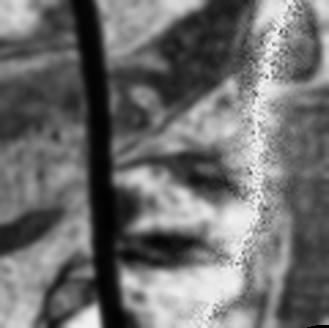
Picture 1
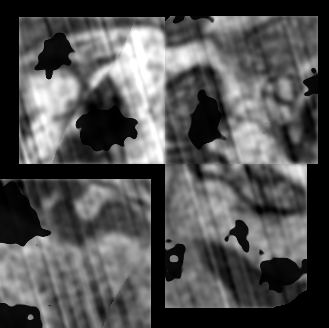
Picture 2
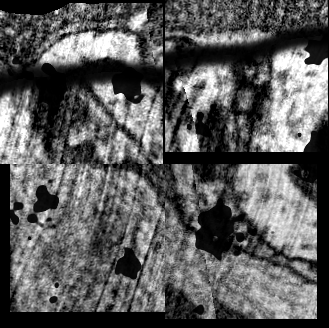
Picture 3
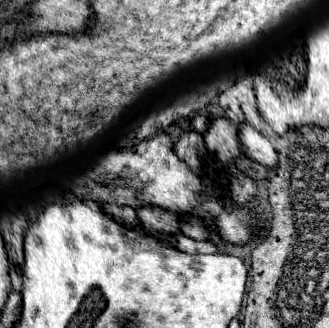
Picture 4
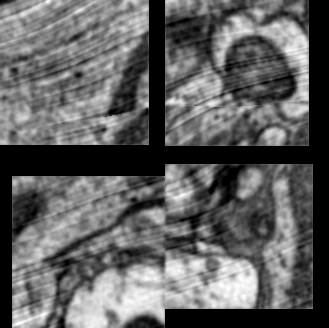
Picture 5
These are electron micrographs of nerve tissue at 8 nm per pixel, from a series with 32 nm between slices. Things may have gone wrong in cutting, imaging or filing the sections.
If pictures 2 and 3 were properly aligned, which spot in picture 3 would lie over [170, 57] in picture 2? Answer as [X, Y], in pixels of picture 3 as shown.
[88, 42]

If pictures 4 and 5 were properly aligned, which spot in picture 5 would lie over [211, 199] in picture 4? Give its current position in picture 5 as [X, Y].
[217, 203]

